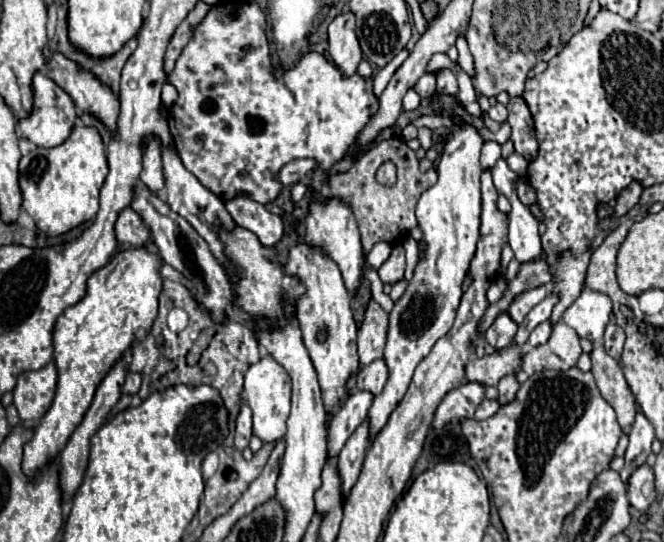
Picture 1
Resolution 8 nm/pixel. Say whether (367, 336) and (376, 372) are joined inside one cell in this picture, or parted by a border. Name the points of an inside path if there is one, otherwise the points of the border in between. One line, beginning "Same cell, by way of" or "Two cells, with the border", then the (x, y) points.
Two cells, with the border (357, 371), (362, 370), (364, 366), (371, 364), (372, 362), (374, 362), (374, 360), (383, 358)

